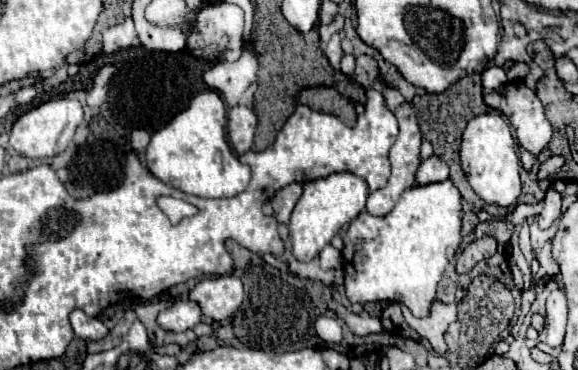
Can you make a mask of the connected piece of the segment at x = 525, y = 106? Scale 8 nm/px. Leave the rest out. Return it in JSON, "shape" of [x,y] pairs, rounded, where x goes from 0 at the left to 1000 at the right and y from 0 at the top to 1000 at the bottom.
{"shape":[[[882,222],[875,227],[869,243],[862,249],[851,249],[851,254],[841,254],[837,259],[837,276],[848,286],[848,292],[858,292],[865,303],[875,308],[875,319],[882,324],[882,335],[889,341],[893,351],[893,373],[900,384],[900,395],[907,405],[913,405],[917,416],[931,422],[938,411],[938,400],[945,400],[945,389],[952,384],[955,373],[955,335],[952,324],[945,319],[941,308],[941,286],[938,276],[931,270],[931,259],[907,227],[907,222]]]}

